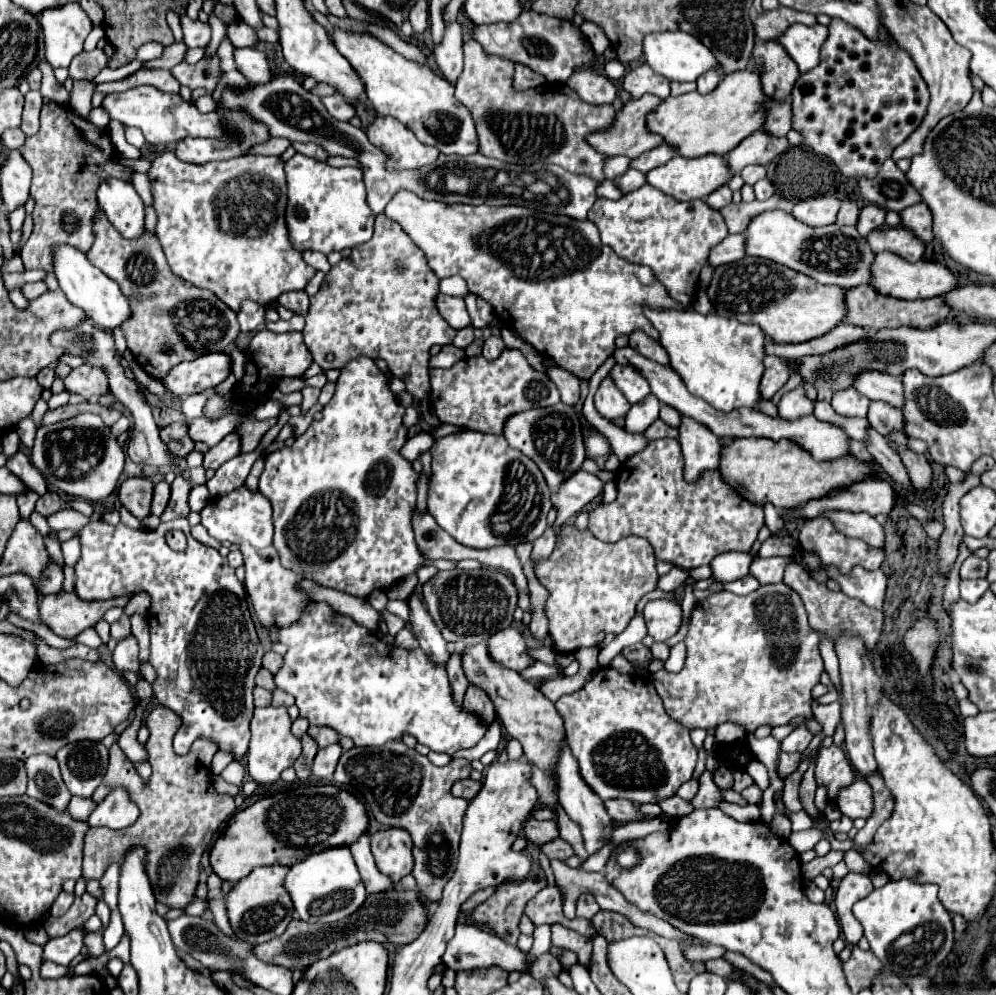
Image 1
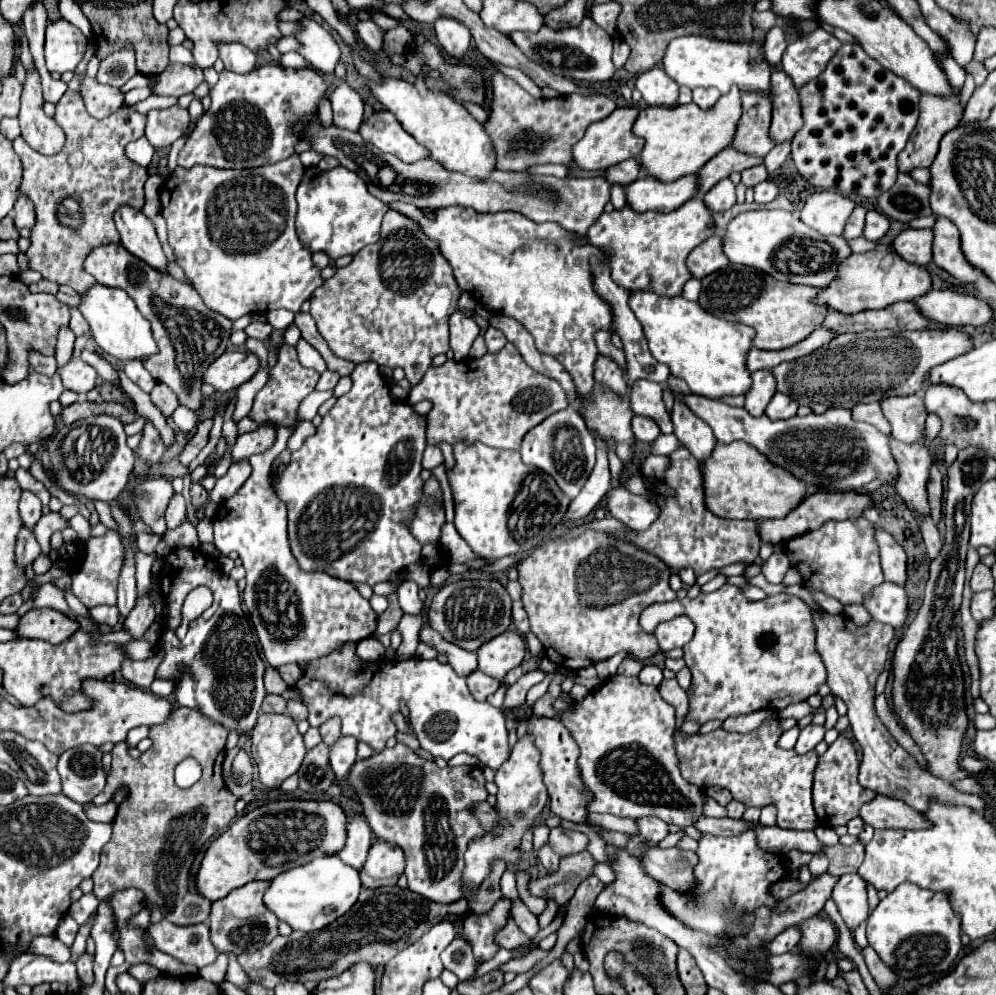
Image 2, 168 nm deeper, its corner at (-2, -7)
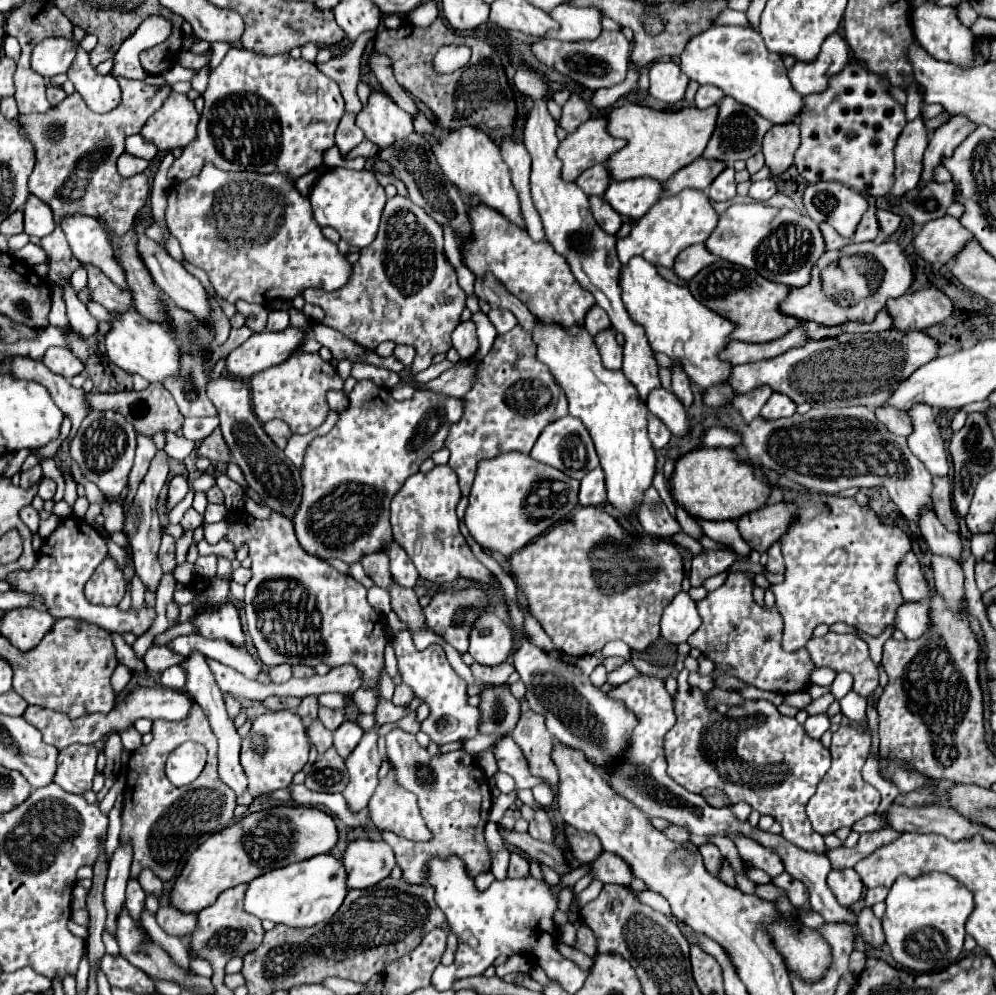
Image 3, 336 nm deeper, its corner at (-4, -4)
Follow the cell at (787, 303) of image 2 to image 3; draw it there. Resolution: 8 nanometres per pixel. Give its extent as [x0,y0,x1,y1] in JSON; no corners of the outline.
[688,260,804,344]

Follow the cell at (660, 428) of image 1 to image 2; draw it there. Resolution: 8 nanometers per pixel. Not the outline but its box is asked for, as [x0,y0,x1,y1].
[630,381,672,433]

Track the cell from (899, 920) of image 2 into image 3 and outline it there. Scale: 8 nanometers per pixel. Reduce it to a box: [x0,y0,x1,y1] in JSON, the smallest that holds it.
[882,872,974,972]

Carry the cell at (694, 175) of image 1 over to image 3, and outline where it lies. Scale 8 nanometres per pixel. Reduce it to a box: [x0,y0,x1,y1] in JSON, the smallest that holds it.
[604,178,664,218]

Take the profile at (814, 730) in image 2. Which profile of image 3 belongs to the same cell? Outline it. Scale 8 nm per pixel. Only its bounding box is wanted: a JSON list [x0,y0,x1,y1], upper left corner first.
[804,714,830,740]

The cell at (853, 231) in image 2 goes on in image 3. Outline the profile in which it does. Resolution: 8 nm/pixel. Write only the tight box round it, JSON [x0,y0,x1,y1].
[854,206,878,242]

